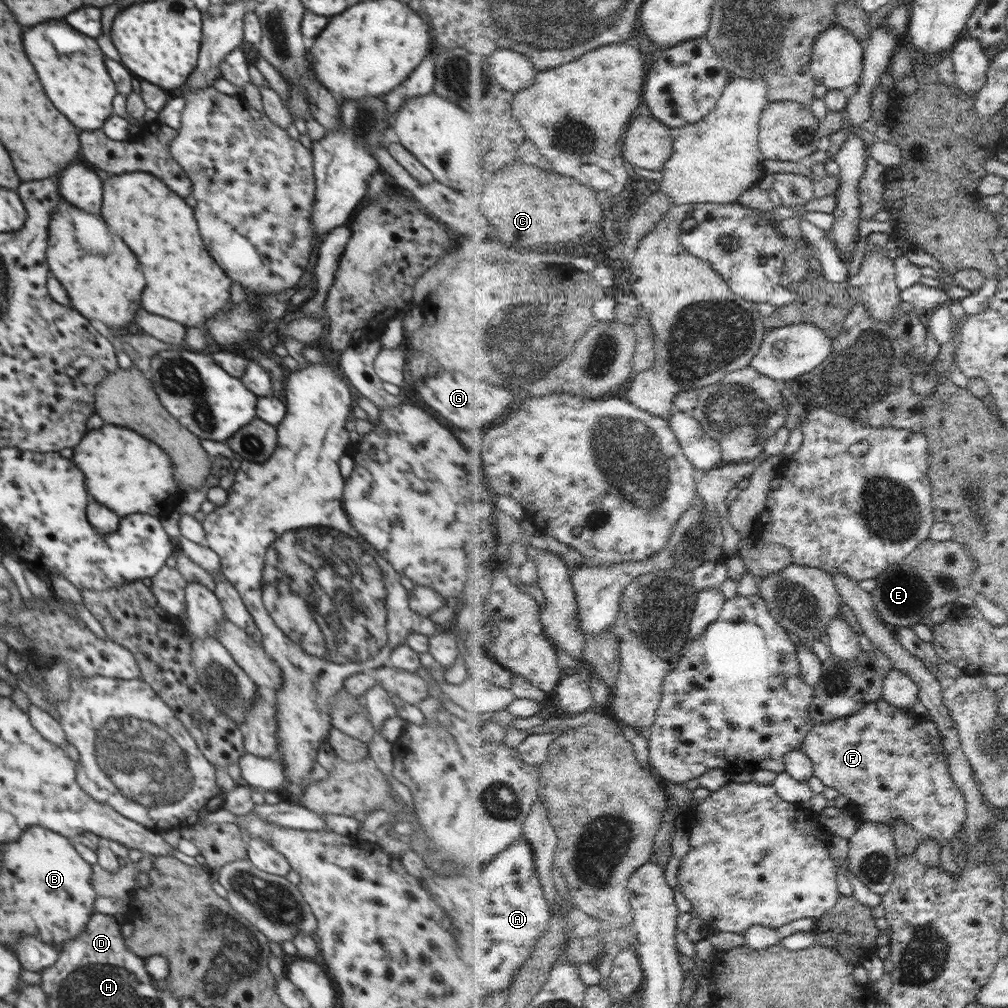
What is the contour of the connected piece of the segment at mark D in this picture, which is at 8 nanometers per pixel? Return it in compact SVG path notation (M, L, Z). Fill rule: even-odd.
M94 912L79 936L75 936L74 939L68 940L62 945L62 948L59 949L57 963L40 972L42 976L40 986L47 994L48 1000L58 1000L58 988L60 988L62 980L76 968L76 964L78 966L84 966L84 964L114 964L114 966L120 966L120 968L134 972L142 980L150 980L151 976L145 969L144 958L134 954L127 947L125 937L122 936L120 931L121 922L122 920L118 917Z

